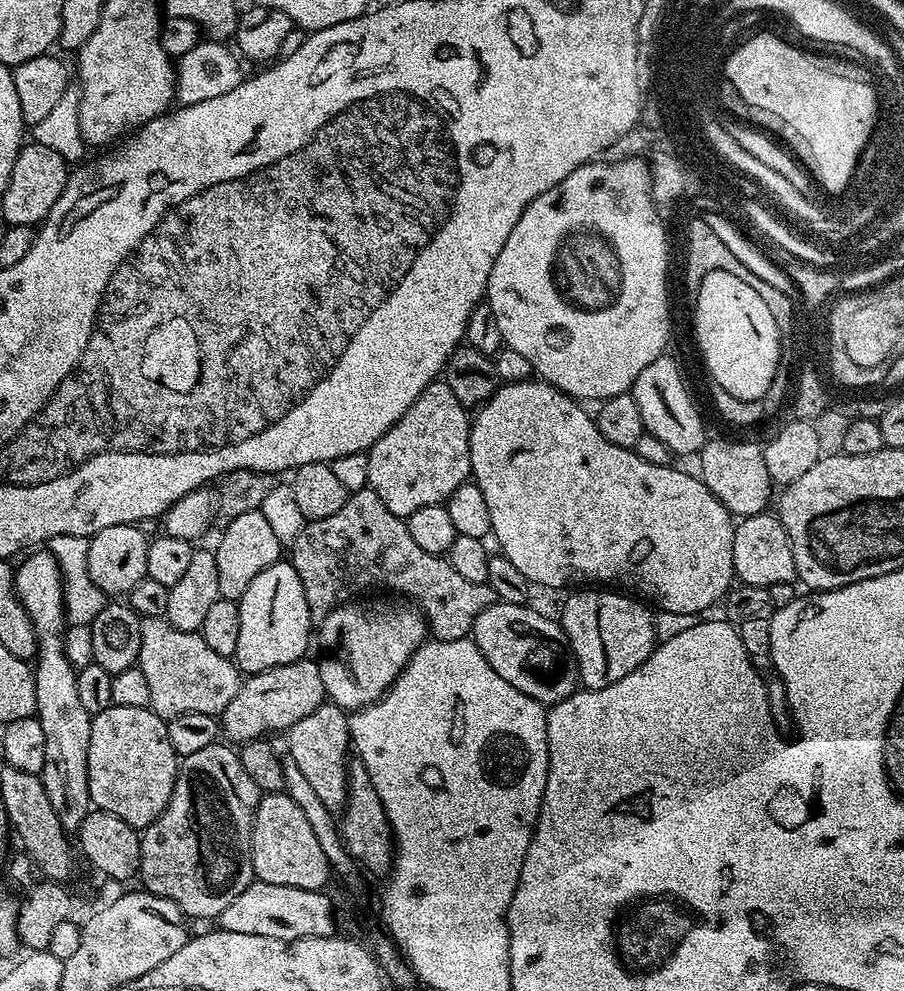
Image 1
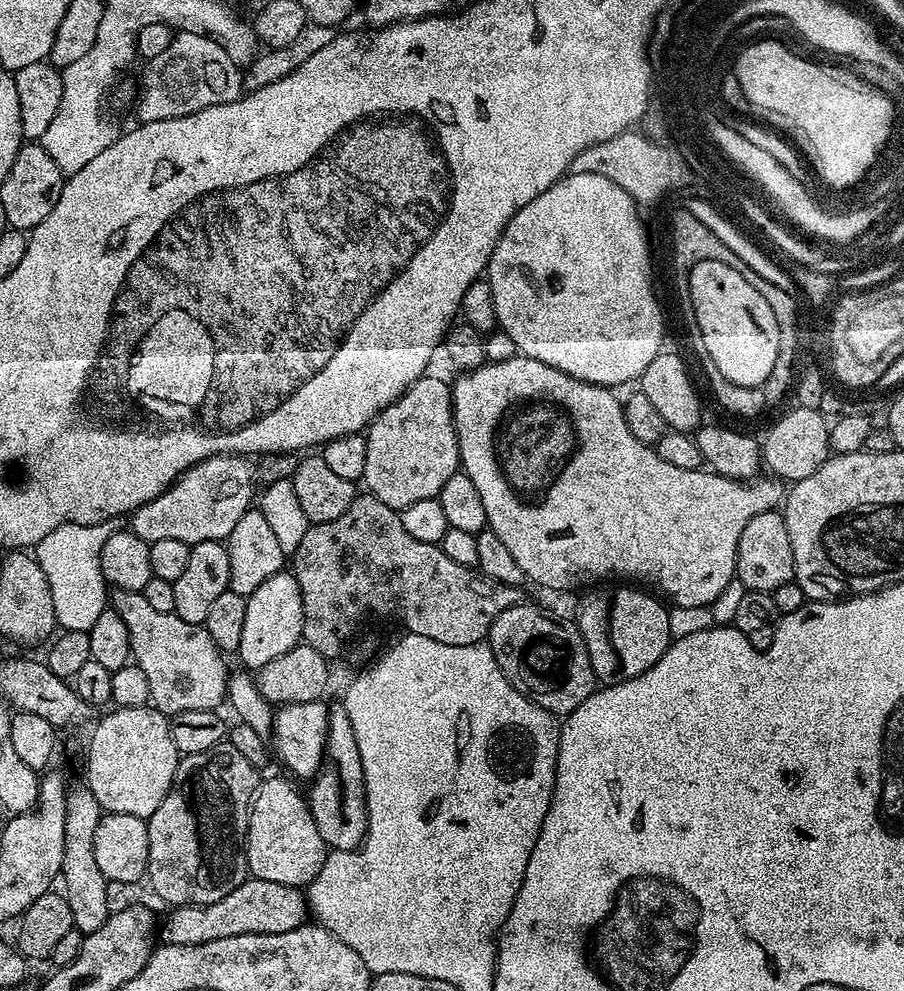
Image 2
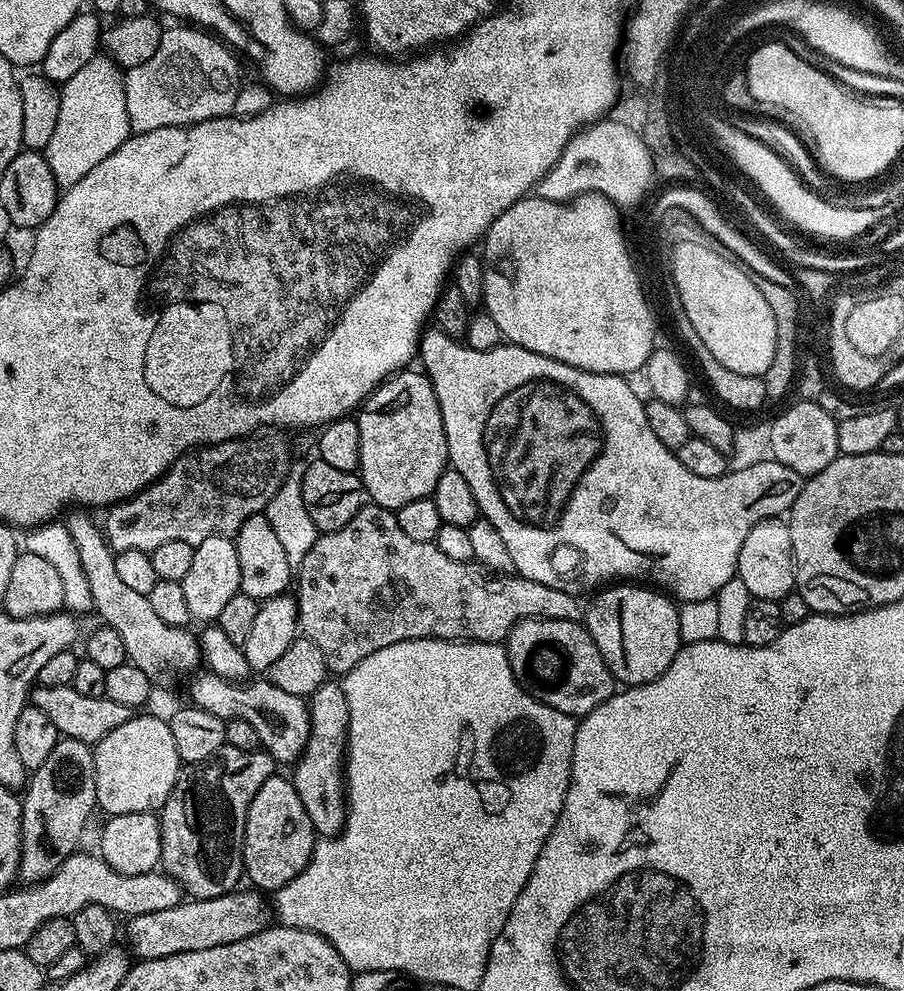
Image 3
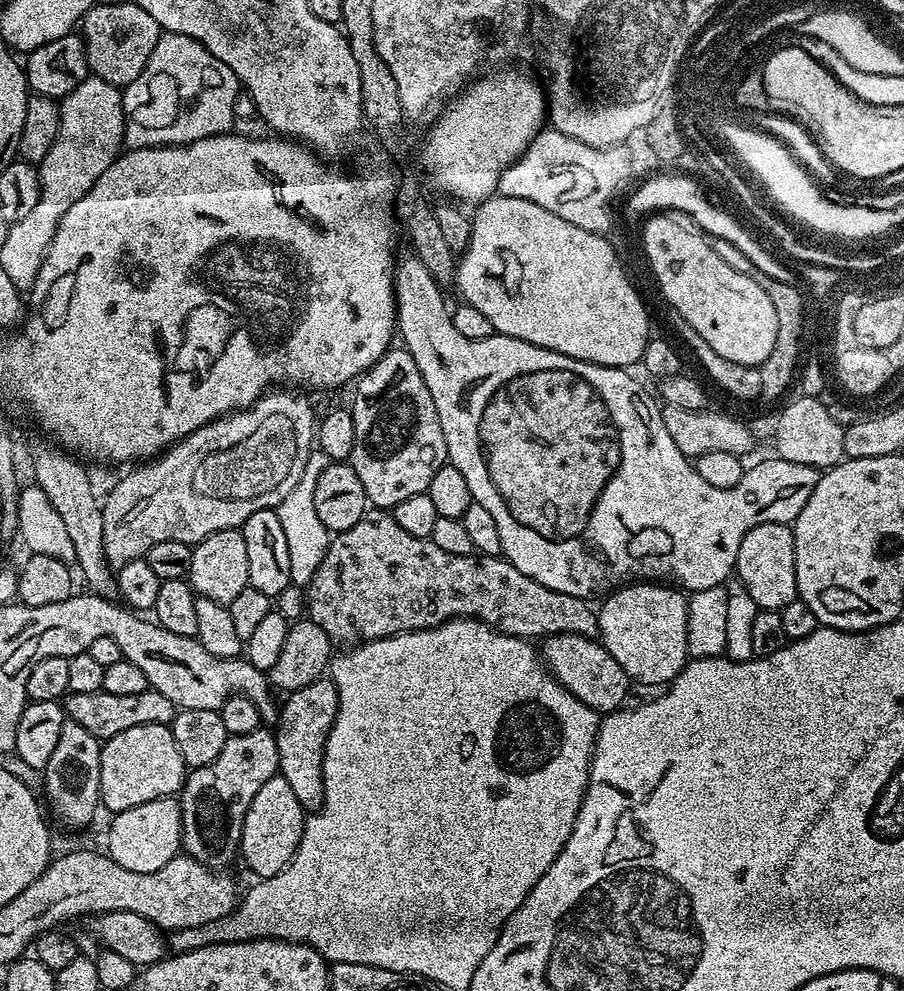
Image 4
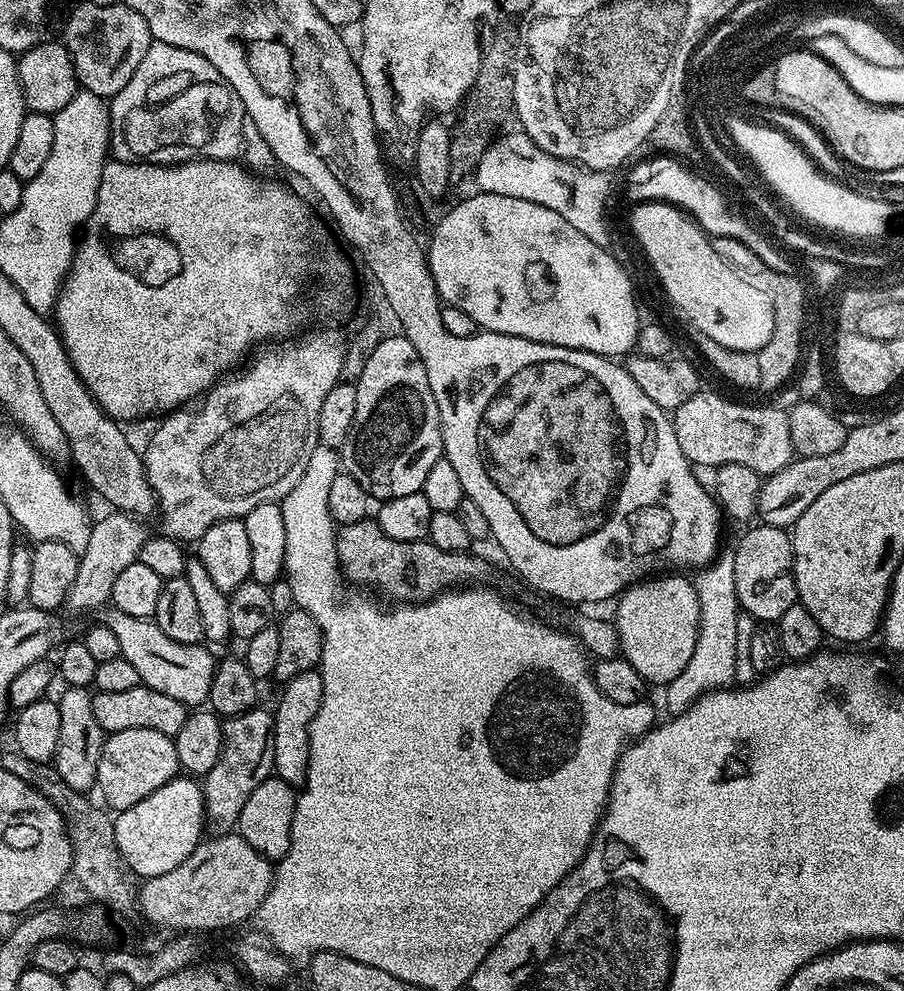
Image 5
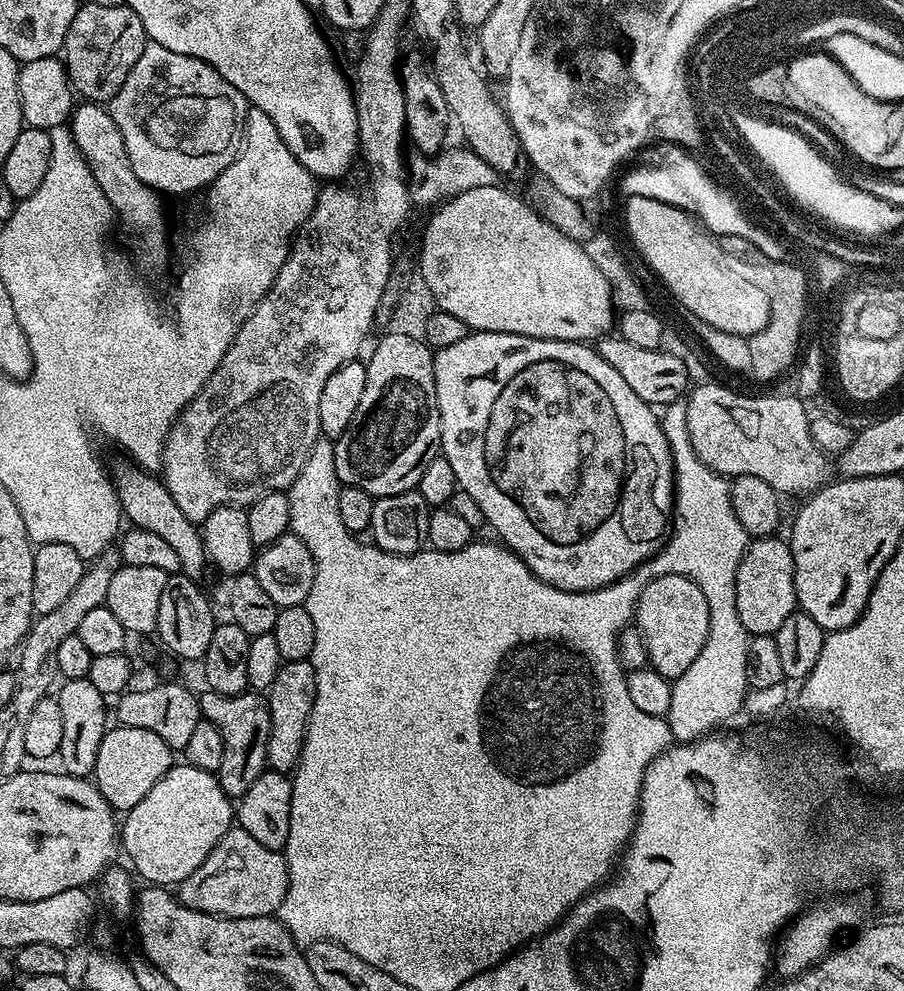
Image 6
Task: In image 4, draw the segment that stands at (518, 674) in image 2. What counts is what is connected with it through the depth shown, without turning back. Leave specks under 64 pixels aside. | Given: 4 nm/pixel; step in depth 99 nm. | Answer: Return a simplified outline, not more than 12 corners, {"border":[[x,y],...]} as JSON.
{"border":[[599,639],[539,641],[548,673],[597,714],[625,707],[630,681]]}

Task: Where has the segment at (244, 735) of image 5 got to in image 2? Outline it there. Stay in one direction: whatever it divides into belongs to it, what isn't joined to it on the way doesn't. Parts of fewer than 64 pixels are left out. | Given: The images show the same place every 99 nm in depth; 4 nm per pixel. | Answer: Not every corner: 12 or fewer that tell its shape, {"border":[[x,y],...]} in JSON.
{"border":[[231,742],[184,756],[147,817],[168,906],[249,879],[257,768]]}

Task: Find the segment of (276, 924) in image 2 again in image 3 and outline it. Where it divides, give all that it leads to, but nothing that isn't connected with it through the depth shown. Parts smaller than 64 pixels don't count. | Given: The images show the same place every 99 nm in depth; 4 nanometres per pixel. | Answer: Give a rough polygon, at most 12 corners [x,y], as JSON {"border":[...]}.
{"border":[[260,890],[127,917],[137,961],[250,938],[274,912]]}

